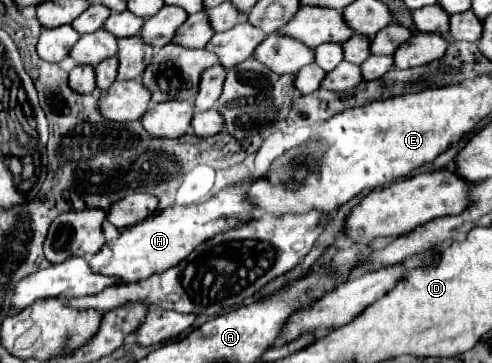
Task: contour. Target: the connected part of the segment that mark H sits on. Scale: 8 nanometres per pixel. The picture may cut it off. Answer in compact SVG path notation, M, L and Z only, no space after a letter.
M254 177L242 181L234 187L228 187L224 191L220 191L216 197L212 197L210 201L200 203L200 205L166 207L158 215L132 225L120 237L104 243L104 249L100 249L100 253L96 253L96 257L88 259L88 265L92 267L94 273L114 277L122 283L140 281L154 273L162 273L170 267L176 267L184 257L188 257L188 253L192 253L196 249L196 245L200 245L202 241L208 241L216 233L238 227L240 219L250 217L252 205L248 203L248 193L242 191L240 187L244 183L250 185L252 181L254 181Z

